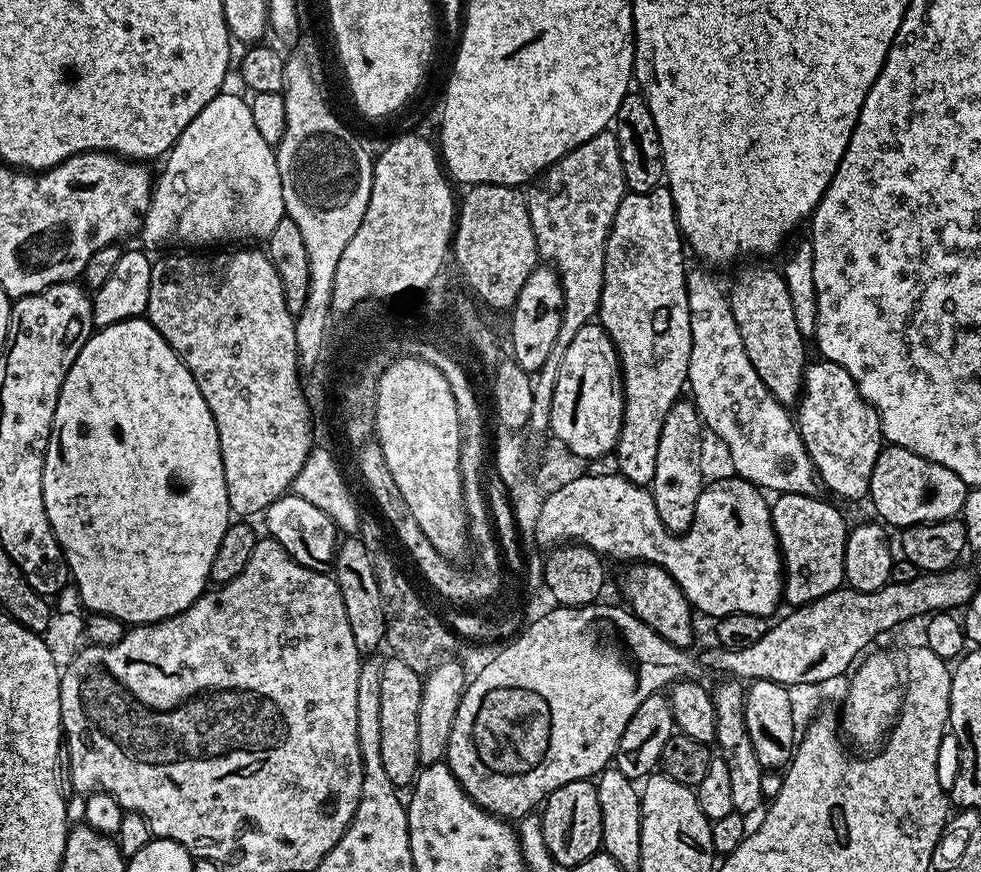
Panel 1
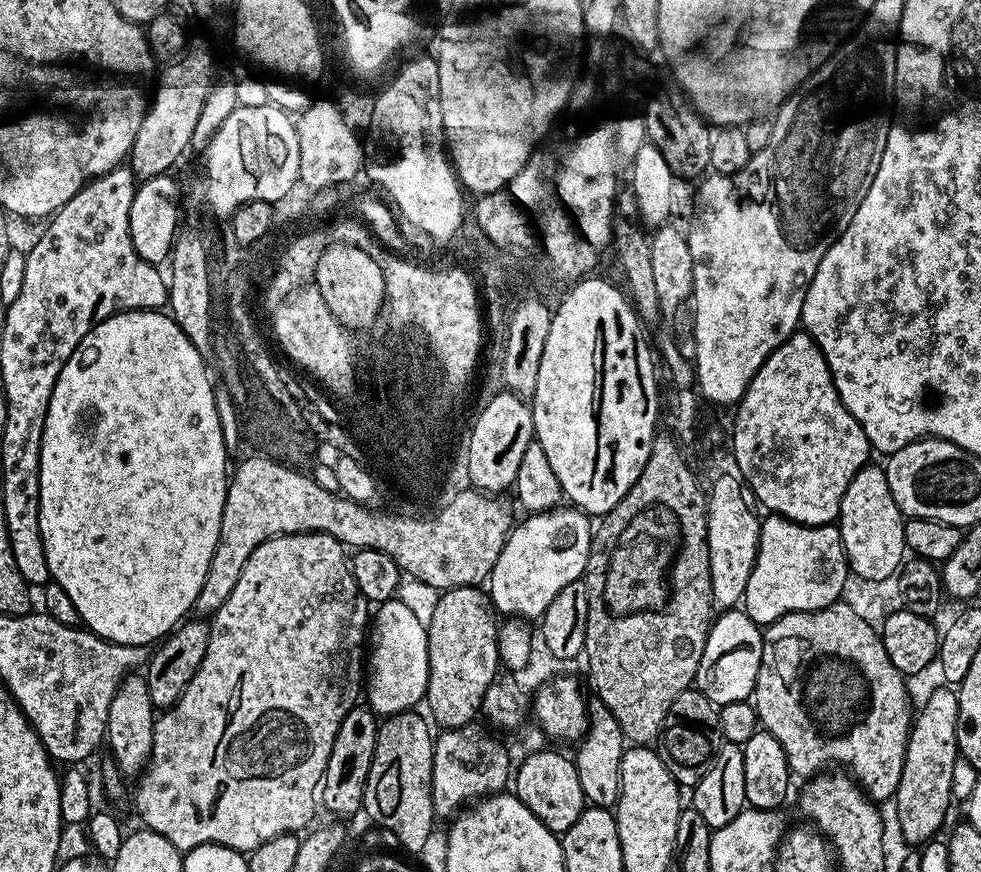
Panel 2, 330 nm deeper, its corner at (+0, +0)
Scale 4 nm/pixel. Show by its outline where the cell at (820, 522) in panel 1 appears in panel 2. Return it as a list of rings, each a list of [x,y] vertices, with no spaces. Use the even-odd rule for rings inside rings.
[[[768,514],[760,521],[758,554],[754,570],[750,570],[750,582],[746,582],[742,608],[761,626],[791,612],[817,612],[843,597],[848,575],[848,560],[835,523],[796,524],[784,516]]]

